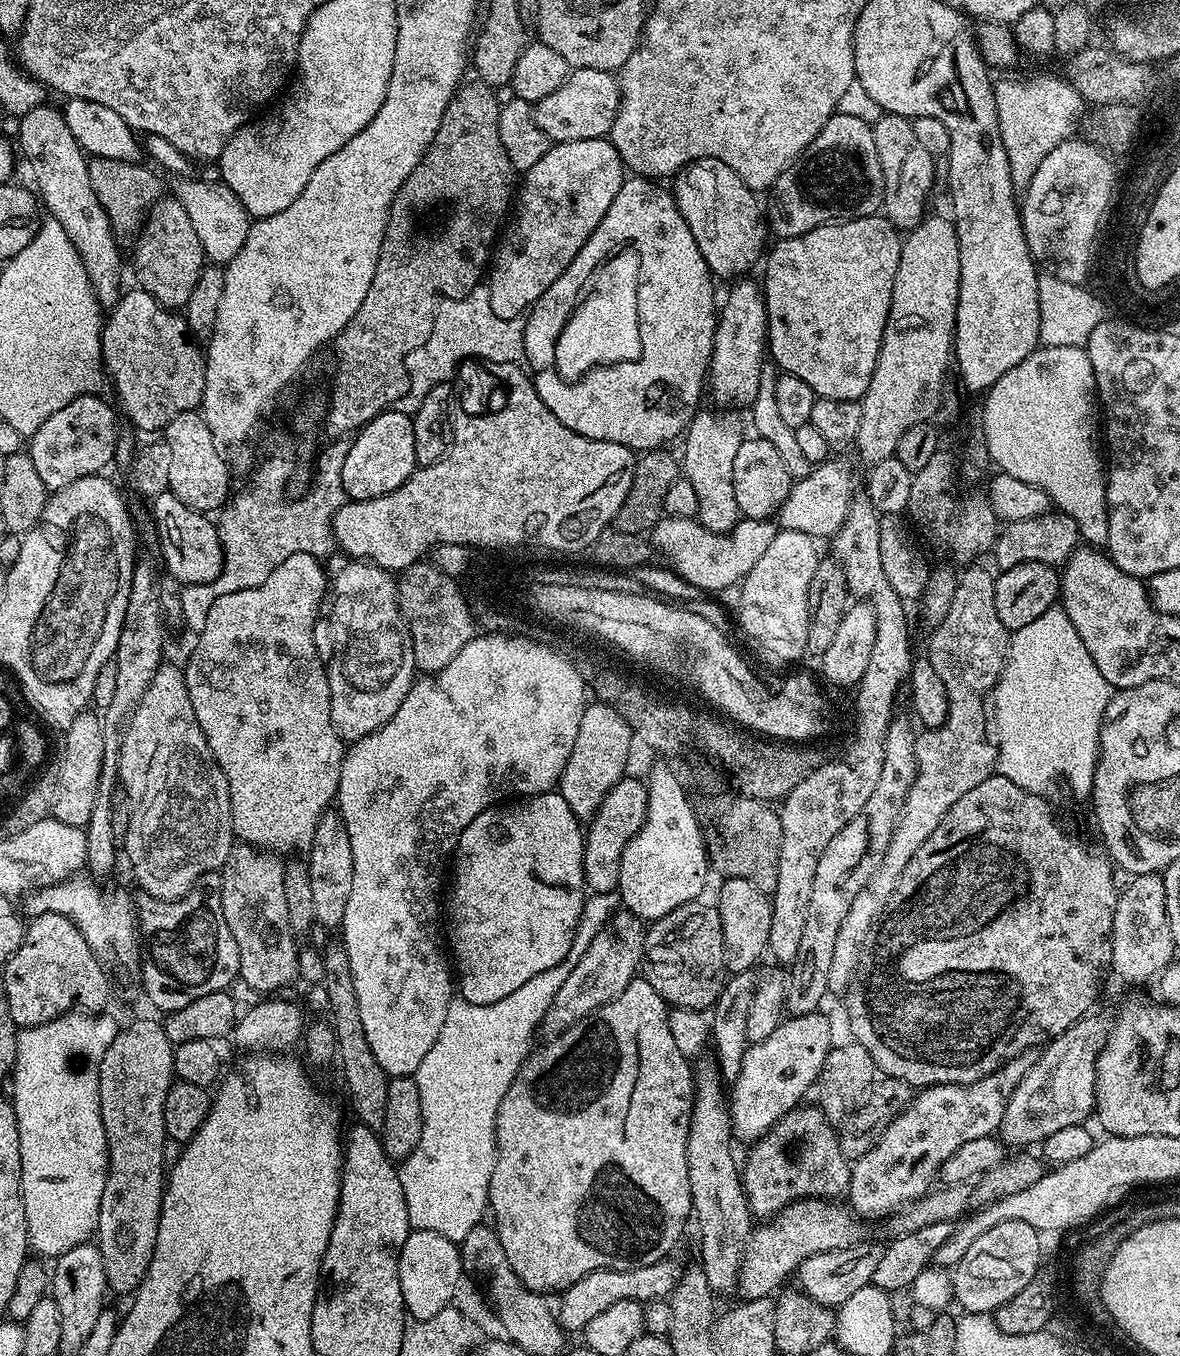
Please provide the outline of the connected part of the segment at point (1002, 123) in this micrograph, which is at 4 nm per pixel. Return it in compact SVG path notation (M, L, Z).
M1063 75L1036 76L1033 80L1000 80L994 84L994 98L998 110L998 130L1002 130L1002 146L1006 146L1006 158L1010 162L1012 185L1017 190L1030 186L1030 178L1042 166L1042 161L1054 146L1062 142L1062 138L1073 135L1077 131L1076 123L1080 120L1080 111L1086 108L1086 101L1080 97L1080 91Z

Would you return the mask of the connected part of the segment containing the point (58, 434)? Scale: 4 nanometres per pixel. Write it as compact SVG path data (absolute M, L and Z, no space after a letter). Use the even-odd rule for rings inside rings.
M100 394L79 396L70 402L70 406L62 406L58 414L50 414L50 418L38 426L30 438L29 444L32 445L27 445L26 451L49 493L58 491L62 486L70 486L70 482L78 482L78 478L103 473L104 467L115 461L118 429L117 409L113 408Z

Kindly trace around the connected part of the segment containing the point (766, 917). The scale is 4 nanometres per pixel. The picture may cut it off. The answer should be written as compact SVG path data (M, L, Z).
M742 878L725 879L720 897L714 900L722 918L722 946L726 950L726 966L729 973L753 971L768 952L768 939L772 925L772 901L769 893L758 890L754 882Z

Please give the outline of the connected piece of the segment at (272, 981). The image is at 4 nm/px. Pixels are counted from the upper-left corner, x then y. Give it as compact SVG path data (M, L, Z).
M238 842L233 845L230 854L227 855L224 867L218 873L220 879L220 904L218 904L218 911L223 914L226 926L230 926L230 934L234 934L234 942L238 942L238 962L240 963L241 981L245 980L254 991L260 992L256 994L276 994L279 988L284 988L288 983L297 979L296 972L296 957L298 953L297 937L292 935L290 930L290 914L286 910L286 890L282 887L284 881L284 865L285 861L280 859L275 853L266 852L252 847L252 845Z

